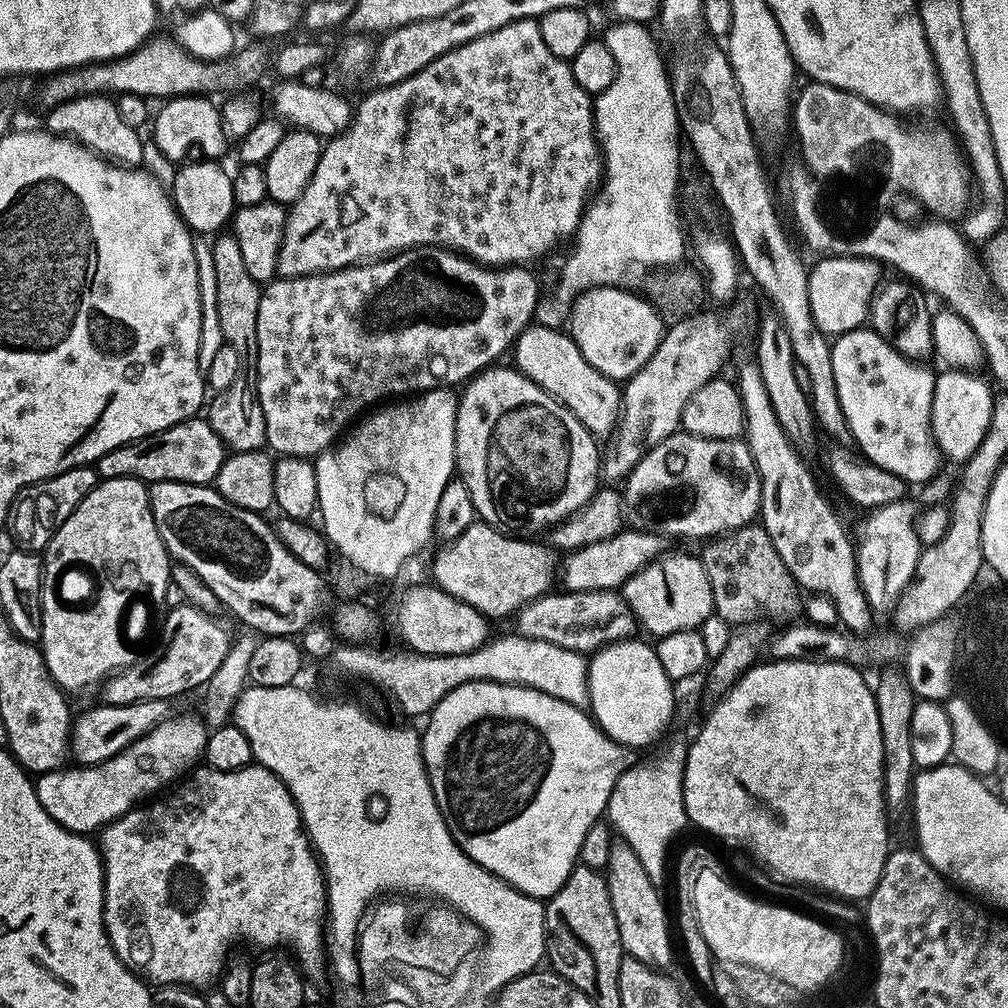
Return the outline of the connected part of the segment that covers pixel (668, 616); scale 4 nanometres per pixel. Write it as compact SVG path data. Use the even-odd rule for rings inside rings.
M672 552L652 560L638 574L629 578L623 586L622 595L636 616L636 623L659 638L678 630L699 629L706 618L713 615L710 578L699 555L687 556L684 552Z

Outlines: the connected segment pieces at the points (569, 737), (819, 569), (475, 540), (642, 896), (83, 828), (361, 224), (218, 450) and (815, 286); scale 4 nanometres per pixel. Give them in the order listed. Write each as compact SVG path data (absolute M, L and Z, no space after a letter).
M492 680L466 682L450 690L450 694L442 698L442 702L432 707L432 711L426 717L426 723L428 725L422 728L424 768L434 790L436 805L440 807L442 818L450 834L455 838L457 846L463 850L465 856L478 862L478 866L505 880L519 892L537 898L553 896L564 885L572 869L577 867L582 838L586 838L586 830L590 830L590 826L597 824L605 815L610 794L626 767L625 749L615 740L611 740L585 709L575 708L570 702L562 702L558 698L550 698L550 694L542 694L533 688L523 688L517 684L496 684Z
M748 362L740 368L740 377L735 377L734 383L740 389L742 406L744 407L744 435L743 439L748 445L750 454L754 458L754 466L758 470L760 479L760 514L759 523L770 536L778 556L799 587L805 593L817 594L830 598L834 608L838 610L838 621L847 631L867 633L872 624L874 613L872 607L866 602L866 594L860 585L858 570L856 569L856 550L853 537L848 536L842 521L836 517L826 497L820 493L816 480L812 477L810 469L804 465L799 456L797 445L789 440L778 422L778 414L774 414L774 406L770 406L770 394L766 394L766 385L762 382L762 374L754 362Z
M474 522L468 529L464 531L460 537L456 540L445 543L444 549L436 556L436 561L432 564L432 576L431 579L434 581L436 587L442 589L446 594L450 594L454 598L458 598L462 602L466 602L470 606L474 606L474 610L481 612L483 616L489 618L495 618L495 616L508 616L511 617L513 614L520 611L522 606L526 606L534 598L544 595L545 592L549 591L553 587L552 579L557 579L558 576L558 556L555 551L547 543L535 544L532 540L519 540L519 535L509 534L507 531L501 530L499 527L493 527L488 523Z
M613 843L610 862L606 869L610 890L610 906L614 906L614 922L618 922L618 934L627 955L646 962L652 968L668 970L672 964L672 940L668 937L668 912L664 909L661 889L650 882L650 874L642 870L642 862L630 845Z
M169 715L158 726L151 728L145 736L138 738L130 747L106 762L87 766L65 766L56 772L39 773L34 780L38 802L42 802L42 810L46 810L46 814L50 814L50 818L54 818L54 822L58 822L66 830L81 834L99 833L101 828L114 822L122 814L155 797L161 790L175 785L181 778L187 777L201 763L208 734L209 731L199 715Z
M536 20L510 22L510 26L502 26L502 30L482 34L482 38L474 38L474 42L458 46L442 54L442 58L434 58L430 66L418 70L418 74L410 74L410 78L402 82L372 90L360 105L355 105L348 127L321 147L320 161L310 182L287 213L278 268L285 277L299 278L372 262L425 246L455 250L459 255L485 266L524 266L528 264L527 260L546 255L558 240L575 237L586 215L590 197L601 187L603 174L604 162L600 141L596 138L593 97L578 86L571 63L550 54Z
M184 418L169 423L165 428L168 428L165 432L164 429L157 431L155 436L133 440L101 456L98 461L99 475L105 480L135 476L145 482L173 480L179 484L211 485L226 459L226 445L220 435L204 418Z
M825 256L823 258L817 259L815 261L816 265L811 265L808 274L808 294L810 296L810 310L812 311L812 318L816 323L816 327L824 333L825 336L829 338L840 338L843 332L852 332L861 323L862 325L868 319L868 304L872 301L872 296L876 292L878 285L881 283L882 275L880 276L880 271L882 271L881 265L875 260L866 260L858 256Z

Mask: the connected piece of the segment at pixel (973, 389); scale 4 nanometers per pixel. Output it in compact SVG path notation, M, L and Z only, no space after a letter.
M944 370L944 373L941 371L937 375L932 403L932 439L945 461L969 460L974 450L978 450L982 438L986 438L990 414L996 402L994 391L992 392L993 385L976 375L980 374L972 370Z

